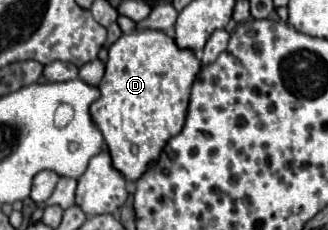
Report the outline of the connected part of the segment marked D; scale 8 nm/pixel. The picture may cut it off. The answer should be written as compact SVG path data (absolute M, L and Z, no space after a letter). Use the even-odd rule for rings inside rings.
M139 30L131 34L121 34L117 42L109 46L109 56L105 64L105 76L99 84L101 96L91 104L91 118L99 126L113 166L127 178L137 182L147 170L151 160L157 160L165 142L181 132L185 124L185 112L189 106L189 92L197 72L201 70L201 60L193 50L181 50L173 38L159 30Z

